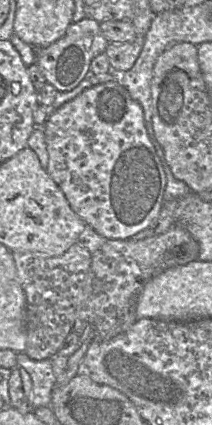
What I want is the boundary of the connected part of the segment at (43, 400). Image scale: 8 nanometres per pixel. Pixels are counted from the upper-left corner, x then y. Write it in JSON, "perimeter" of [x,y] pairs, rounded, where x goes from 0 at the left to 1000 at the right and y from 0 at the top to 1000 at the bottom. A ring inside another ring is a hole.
{"perimeter":[[[80,831],[80,856],[113,866],[151,892],[151,955],[160,962],[236,955],[241,927],[264,906],[241,849],[156,847],[118,831]]]}

